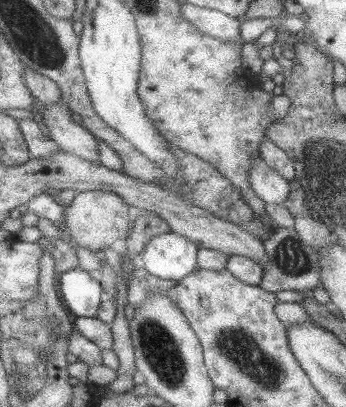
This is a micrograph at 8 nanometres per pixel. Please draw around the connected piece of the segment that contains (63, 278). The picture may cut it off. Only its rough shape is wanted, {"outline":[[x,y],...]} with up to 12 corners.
{"outline":[[84,269],[59,277],[64,301],[78,317],[96,317],[104,288]]}

